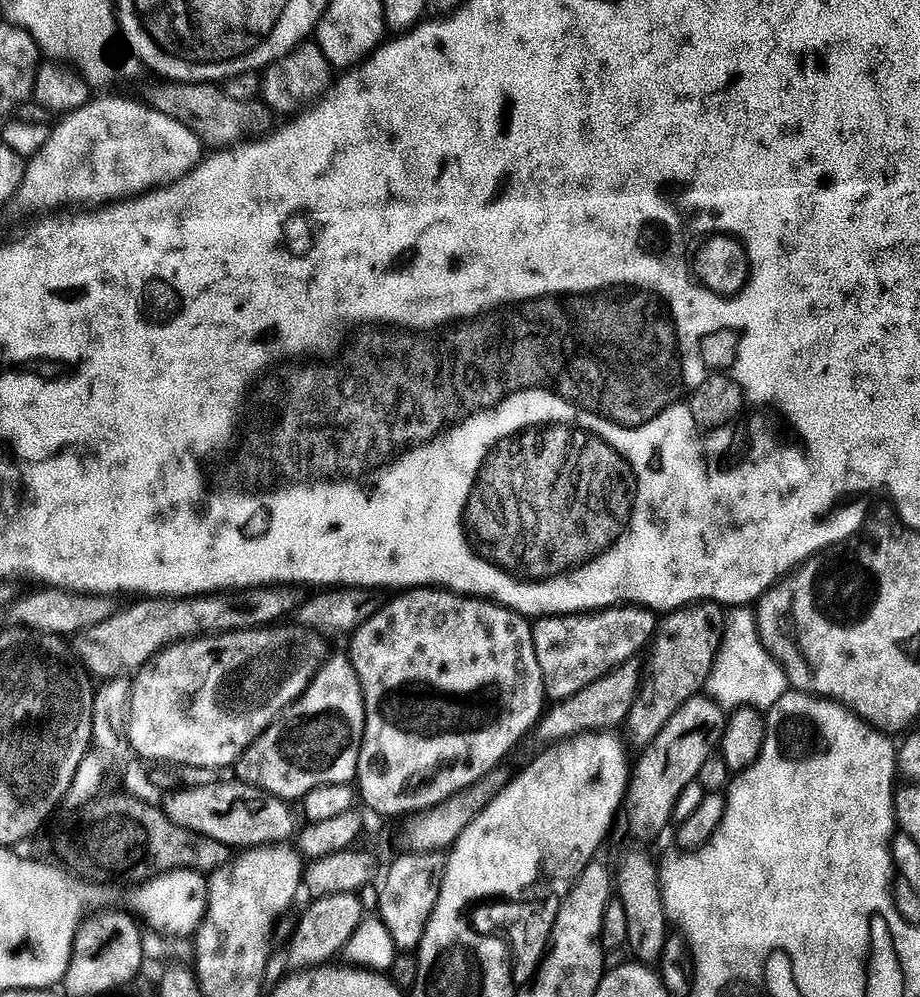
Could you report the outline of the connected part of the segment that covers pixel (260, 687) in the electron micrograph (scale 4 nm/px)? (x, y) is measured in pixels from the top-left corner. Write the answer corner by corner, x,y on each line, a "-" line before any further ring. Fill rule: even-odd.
280,622
275,626
263,628
247,628
245,632
222,632
208,634
203,638
185,640
179,644
169,644
163,652
159,652
149,664
145,664
139,672
135,673
132,683
132,709
130,710
127,743
137,757
149,760
165,760
168,764
185,764
188,768
228,768
231,769
239,760
242,753
251,748
252,743
265,732
271,724
275,724
293,704
299,700
300,695
311,685
312,680
320,673
321,668
328,663
330,651
328,644
319,631
301,626
299,623

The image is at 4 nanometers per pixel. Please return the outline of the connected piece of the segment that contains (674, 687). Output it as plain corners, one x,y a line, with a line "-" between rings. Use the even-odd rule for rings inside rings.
701,602
669,612
659,621
655,637
650,645
652,661
647,661
646,675
640,685
640,694
630,710
626,729
639,746
647,746
662,734
666,722
690,698
705,691
716,655
720,652
720,640
724,636
725,609
719,604

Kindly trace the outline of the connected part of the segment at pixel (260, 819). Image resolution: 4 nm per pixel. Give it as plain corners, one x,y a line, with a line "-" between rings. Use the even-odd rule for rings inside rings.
229,778
225,784
204,784
201,788
188,788
176,793
164,809
175,825
194,834
214,838
233,850
247,850
265,846
280,846
297,835
296,816
289,805
276,796

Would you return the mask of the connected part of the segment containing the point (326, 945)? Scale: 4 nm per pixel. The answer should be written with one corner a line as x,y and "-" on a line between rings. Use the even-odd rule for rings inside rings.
351,892
338,893
311,901
303,914
288,946
288,972
295,974
329,963
337,953
343,953
364,922
360,896

